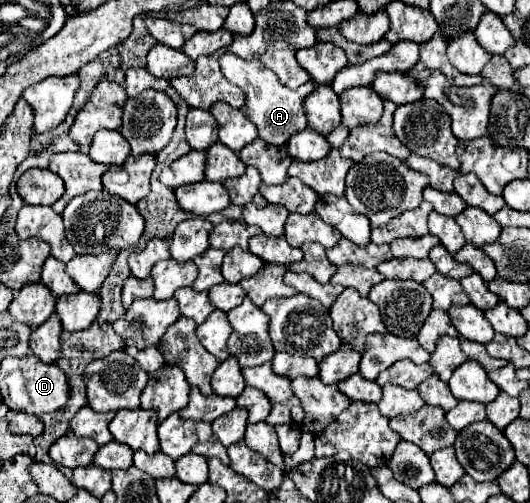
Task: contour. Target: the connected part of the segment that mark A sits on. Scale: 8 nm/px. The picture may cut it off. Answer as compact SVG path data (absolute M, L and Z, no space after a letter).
M224 53L220 57L220 67L224 77L244 91L246 105L242 107L242 113L258 127L260 139L268 141L270 145L286 145L294 133L306 129L306 115L302 103L316 89L312 81L300 85L298 89L288 89L278 81L278 77L270 69L266 69L260 63L260 59L254 57L252 61L244 61L232 53Z

